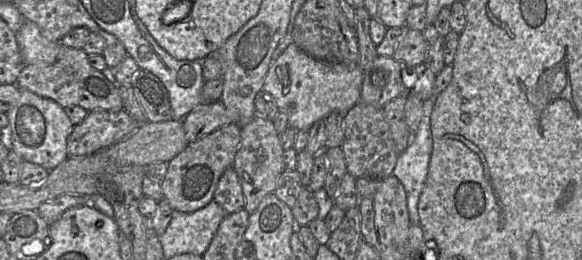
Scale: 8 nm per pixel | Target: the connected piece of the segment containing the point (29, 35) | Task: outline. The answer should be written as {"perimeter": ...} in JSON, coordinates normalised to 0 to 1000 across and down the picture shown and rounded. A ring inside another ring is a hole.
{"perimeter":[[[41,73],[27,146],[41,250],[96,235],[103,162],[86,154],[58,85]]]}

